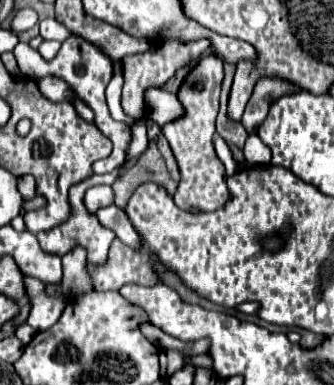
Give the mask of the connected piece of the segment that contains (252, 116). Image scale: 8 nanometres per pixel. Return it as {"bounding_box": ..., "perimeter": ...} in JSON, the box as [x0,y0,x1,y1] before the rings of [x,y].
{"bounding_box":[242,77,302,133],"perimeter":[[[260,77],[258,83],[254,85],[254,93],[246,105],[246,111],[244,111],[244,117],[242,117],[242,123],[246,127],[248,133],[256,133],[258,127],[262,125],[262,121],[266,119],[268,115],[268,109],[270,105],[284,97],[284,95],[292,95],[292,93],[300,93],[302,87],[294,85],[292,81],[288,79],[282,79],[282,77]]]}

